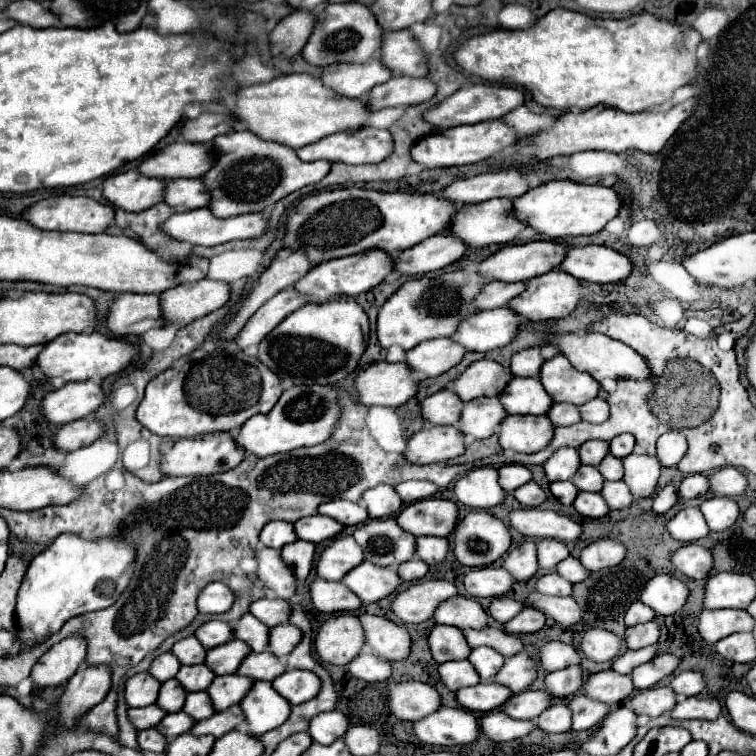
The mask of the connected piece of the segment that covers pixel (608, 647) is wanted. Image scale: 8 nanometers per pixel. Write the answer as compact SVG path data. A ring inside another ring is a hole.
M592 628L582 636L582 652L594 662L608 662L616 658L620 646L622 640L614 632L602 628Z

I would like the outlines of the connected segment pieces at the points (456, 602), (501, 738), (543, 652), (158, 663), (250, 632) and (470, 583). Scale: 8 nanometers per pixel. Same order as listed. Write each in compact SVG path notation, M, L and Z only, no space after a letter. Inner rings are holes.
M454 596L442 602L442 606L438 606L438 610L434 612L434 620L438 624L456 626L460 630L484 628L488 624L488 616L482 606L466 596Z
M494 710L488 712L482 722L480 722L480 730L486 738L494 740L494 742L510 742L516 738L522 738L526 734L530 734L530 730L534 730L536 724L530 720L514 720L508 718L506 714L502 714L502 710Z
M558 640L546 642L538 650L538 656L540 656L540 666L546 672L554 672L554 670L560 670L560 668L568 668L572 664L580 664L578 652L570 644L564 644L564 642L558 642Z
M166 652L166 654L160 654L154 658L152 666L150 666L150 674L158 680L158 682L166 682L170 678L174 678L180 670L180 662L176 660L176 656L172 652Z
M244 614L236 624L234 624L234 638L246 642L252 652L264 652L268 648L268 634L270 630L258 622L252 614Z
M494 566L474 568L464 578L464 588L474 598L504 596L512 588L512 584L514 584L514 578L506 570L494 568ZM472 592L476 592L476 594L472 594Z

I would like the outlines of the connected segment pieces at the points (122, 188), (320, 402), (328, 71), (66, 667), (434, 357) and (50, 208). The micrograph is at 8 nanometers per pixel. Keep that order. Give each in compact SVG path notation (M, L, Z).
M136 170L108 176L104 180L102 194L104 198L122 210L146 210L146 206L162 202L162 180L142 176Z
M294 386L280 396L270 414L256 414L254 418L250 418L250 422L244 422L234 440L238 448L258 458L266 458L278 452L290 452L302 446L316 446L330 438L340 412L342 408L332 386Z
M378 58L368 64L330 64L322 70L322 84L346 98L362 98L376 84L390 80L392 74Z
M70 636L52 646L32 668L32 684L36 690L66 684L86 658L86 642L80 636Z
M434 338L428 342L420 342L414 350L406 352L406 364L410 366L412 372L420 374L420 376L440 376L444 372L448 372L452 366L456 366L464 356L464 348L450 340L450 338Z
M52 196L40 200L22 212L22 218L40 230L56 230L56 232L86 232L86 234L100 234L114 220L114 208L108 204L100 204L92 198L84 196Z

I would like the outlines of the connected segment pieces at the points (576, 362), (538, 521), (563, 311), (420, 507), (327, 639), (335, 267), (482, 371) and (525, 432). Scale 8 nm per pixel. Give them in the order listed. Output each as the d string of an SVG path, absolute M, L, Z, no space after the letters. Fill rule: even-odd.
M588 332L588 334L558 334L558 338L554 338L554 342L546 342L550 346L554 346L560 354L564 354L570 364L582 372L588 372L592 378L596 378L598 382L602 378L632 378L632 380L646 380L650 378L650 366L648 362L630 346L612 340L604 334L596 334L596 332Z
M520 508L510 512L510 526L524 536L532 538L552 538L560 542L572 542L580 536L580 526L552 510L538 510L538 508Z
M550 270L542 276L530 278L526 290L512 298L508 306L528 318L528 320L552 320L566 318L580 300L580 280L560 272Z
M426 498L406 506L396 520L402 530L414 536L448 536L456 526L456 518L454 502Z
M338 614L328 618L314 640L316 654L330 664L346 666L360 654L364 644L364 630L354 614Z
M368 250L362 254L346 256L346 258L336 258L322 262L320 266L314 266L306 276L302 276L296 284L294 290L298 290L306 302L328 302L334 296L350 296L356 298L358 294L364 294L378 286L388 274L392 272L392 256L386 254L384 250Z
M478 360L470 364L460 376L456 376L450 384L452 392L458 394L462 402L470 402L482 396L496 396L506 388L512 374L510 368L500 366L492 360Z
M506 416L498 430L502 450L532 454L542 450L554 436L554 426L546 416Z

